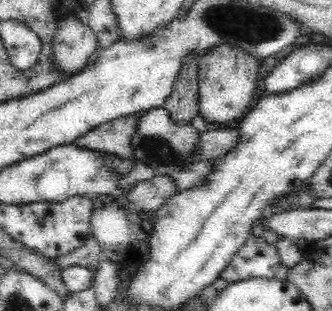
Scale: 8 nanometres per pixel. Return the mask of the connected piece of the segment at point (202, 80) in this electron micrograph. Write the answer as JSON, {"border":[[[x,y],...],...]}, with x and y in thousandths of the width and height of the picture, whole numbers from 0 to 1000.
{"border":[[[654,148],[596,199],[599,370],[617,392],[696,392],[762,344],[774,206],[759,180],[705,148]]]}

